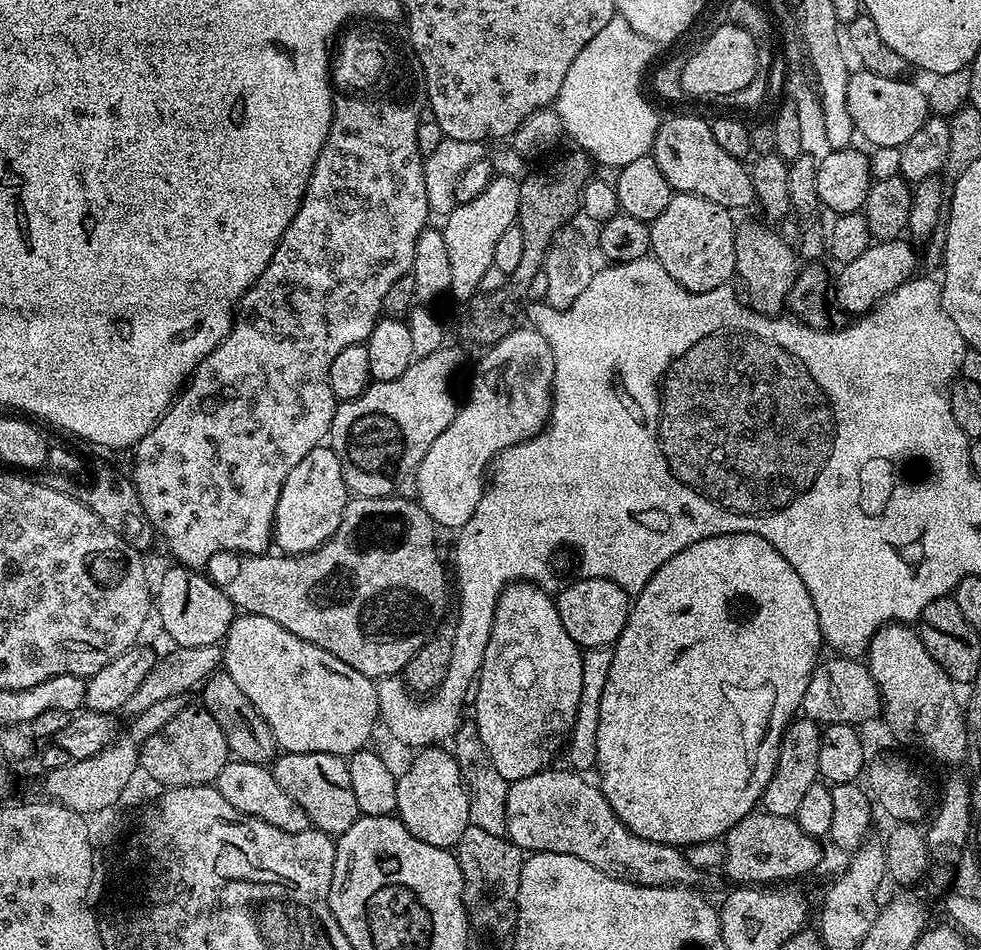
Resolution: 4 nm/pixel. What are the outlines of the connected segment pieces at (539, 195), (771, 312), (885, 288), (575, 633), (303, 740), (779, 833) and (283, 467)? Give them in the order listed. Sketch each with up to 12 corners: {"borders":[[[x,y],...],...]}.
{"borders":[[[572,150],[520,180],[522,258],[499,290],[467,301],[460,336],[491,346],[512,331],[553,238],[593,179]],[[772,226],[735,229],[736,276],[750,307],[776,316],[798,256]],[[907,239],[873,242],[836,276],[844,312],[872,311],[917,275]],[[580,578],[555,597],[581,650],[615,645],[629,593]],[[237,615],[223,671],[284,752],[347,758],[378,728],[373,677]],[[753,810],[723,837],[736,886],[772,886],[820,864],[791,816]],[[344,100],[224,341],[135,445],[177,565],[259,556],[429,227]]]}

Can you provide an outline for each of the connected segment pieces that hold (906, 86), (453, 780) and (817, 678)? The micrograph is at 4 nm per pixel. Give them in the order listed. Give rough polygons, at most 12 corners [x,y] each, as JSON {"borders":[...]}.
{"borders":[[[848,77],[856,132],[901,148],[930,115],[911,79]],[[429,746],[396,777],[395,815],[455,849],[470,827],[464,776]],[[821,659],[802,712],[821,726],[881,715],[867,663]]]}

